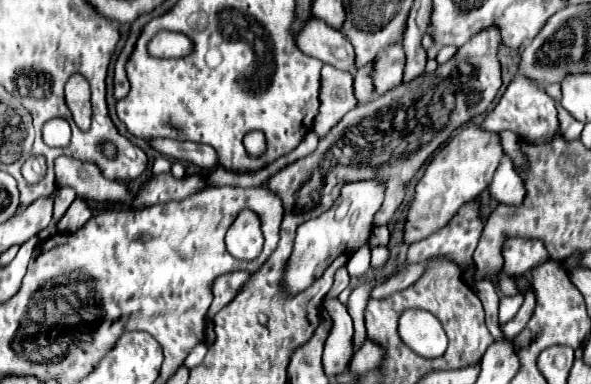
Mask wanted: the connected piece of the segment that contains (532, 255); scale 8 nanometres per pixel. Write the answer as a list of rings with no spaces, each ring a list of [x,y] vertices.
[[[519,237],[507,239],[503,251],[503,275],[521,277],[527,275],[531,269],[549,261],[549,253],[543,241],[539,239],[523,239]]]

